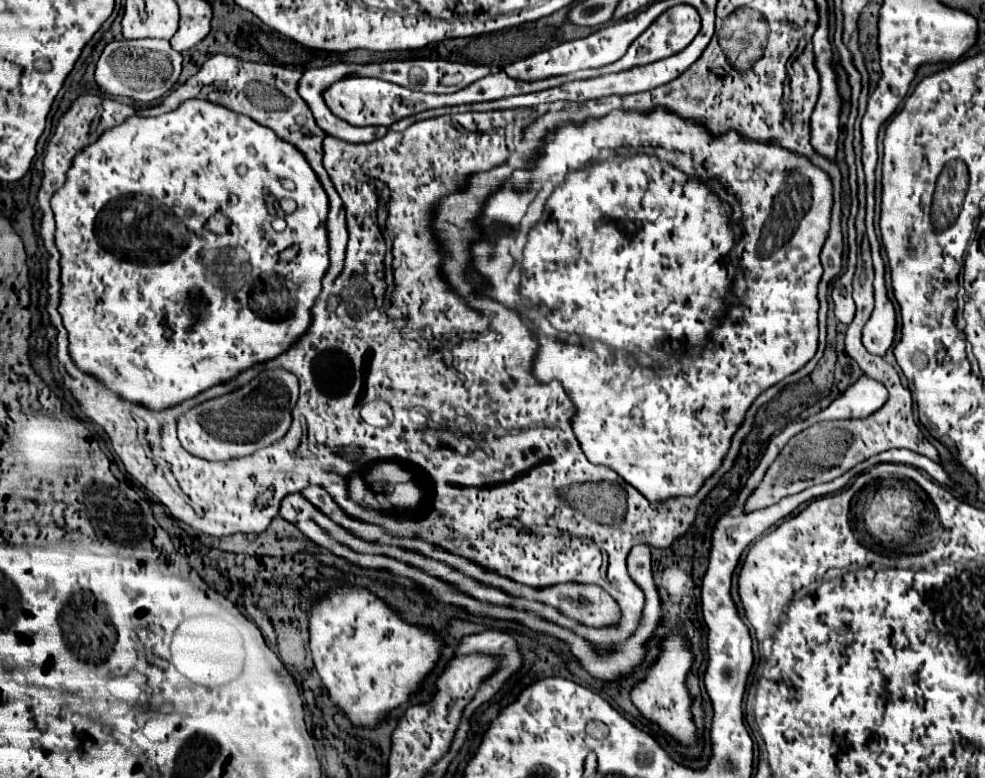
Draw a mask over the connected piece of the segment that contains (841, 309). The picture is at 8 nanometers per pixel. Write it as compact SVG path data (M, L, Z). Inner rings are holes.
M856 247L850 249L846 271L832 283L832 301L834 301L834 313L840 323L850 325L854 319L854 299L852 299L852 277L856 271Z

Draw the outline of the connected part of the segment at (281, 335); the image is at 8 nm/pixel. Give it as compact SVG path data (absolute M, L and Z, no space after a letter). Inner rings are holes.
M188 99L184 101L178 109L158 115L158 117L142 117L142 115L132 115L128 119L124 119L120 125L106 129L96 143L84 147L80 153L76 153L72 167L66 173L66 183L64 187L60 187L54 195L52 195L52 211L54 211L54 221L56 221L56 249L60 251L60 281L62 281L62 289L60 289L60 315L62 315L62 323L68 331L68 339L70 339L70 357L76 363L76 367L86 373L92 375L94 379L98 379L108 391L116 393L118 397L122 397L128 403L136 403L142 407L148 407L152 411L166 411L186 399L192 399L196 395L200 395L202 391L222 385L230 379L236 379L242 371L254 367L254 365L262 365L268 359L276 359L278 355L286 353L292 345L296 345L296 341L300 337L304 337L312 325L312 307L316 305L316 301L320 299L322 293L322 277L326 275L328 267L330 267L330 257L328 257L328 195L318 179L318 175L314 173L314 169L310 167L310 163L306 161L306 157L288 141L280 139L272 129L268 127L260 127L260 123L254 123L254 119L250 119L248 115L240 115L234 113L222 105L204 101L204 99ZM282 181L292 181L294 189L286 189L282 185ZM234 193L238 195L238 203L230 203L228 195ZM274 195L274 199L284 199L290 197L296 201L296 211L294 213L284 213L284 221L288 223L284 237L288 237L286 245L288 249L296 249L296 255L286 261L280 263L280 255L278 255L278 233L270 227L268 223L268 197ZM222 213L230 217L230 233L228 235L216 235L212 233L206 223L212 215ZM260 227L266 227L268 231L268 241L272 247L264 247L264 233L260 231ZM226 249L226 259L216 259L210 257L210 253L224 253Z

